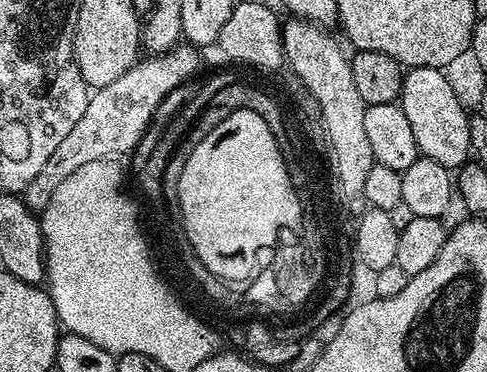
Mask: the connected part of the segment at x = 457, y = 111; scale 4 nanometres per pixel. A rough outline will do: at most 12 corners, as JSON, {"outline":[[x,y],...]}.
{"outline":[[409,69],[399,104],[420,156],[460,170],[470,114],[442,70]]}

